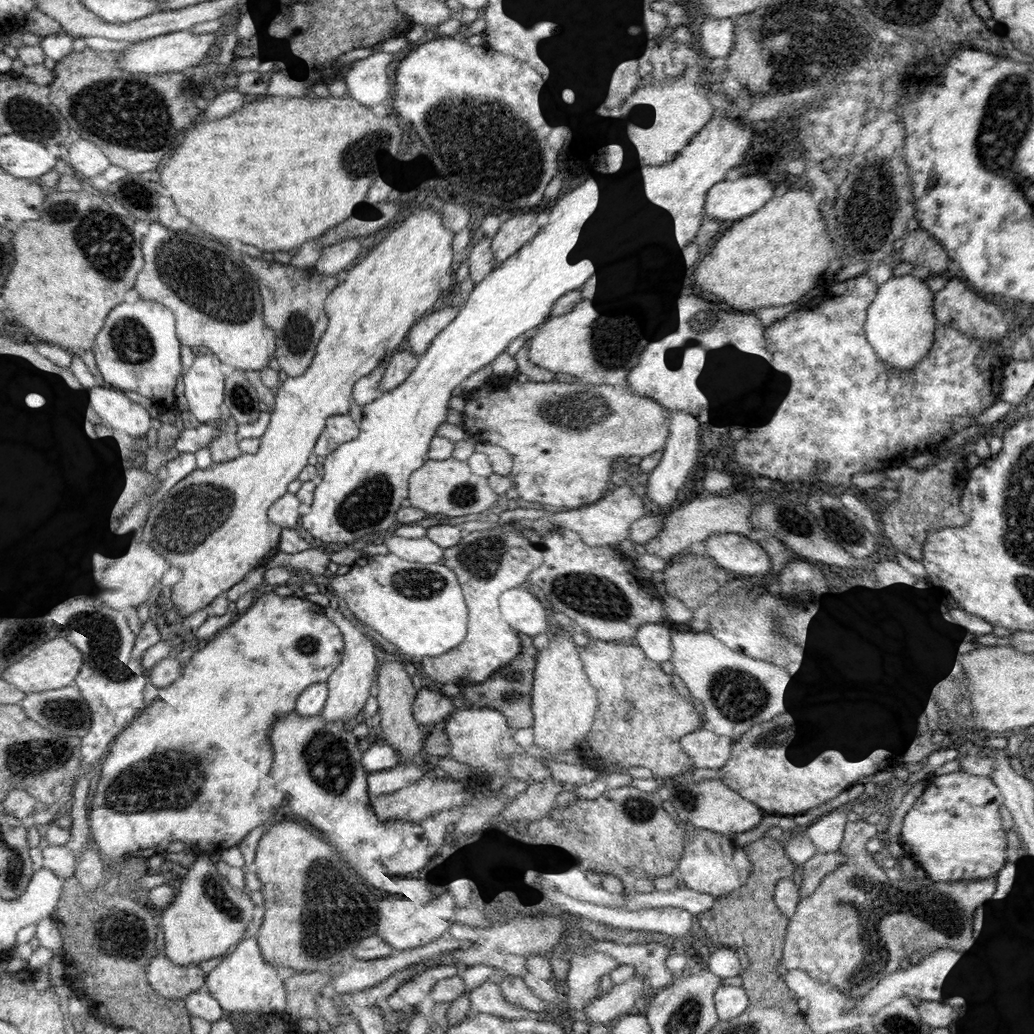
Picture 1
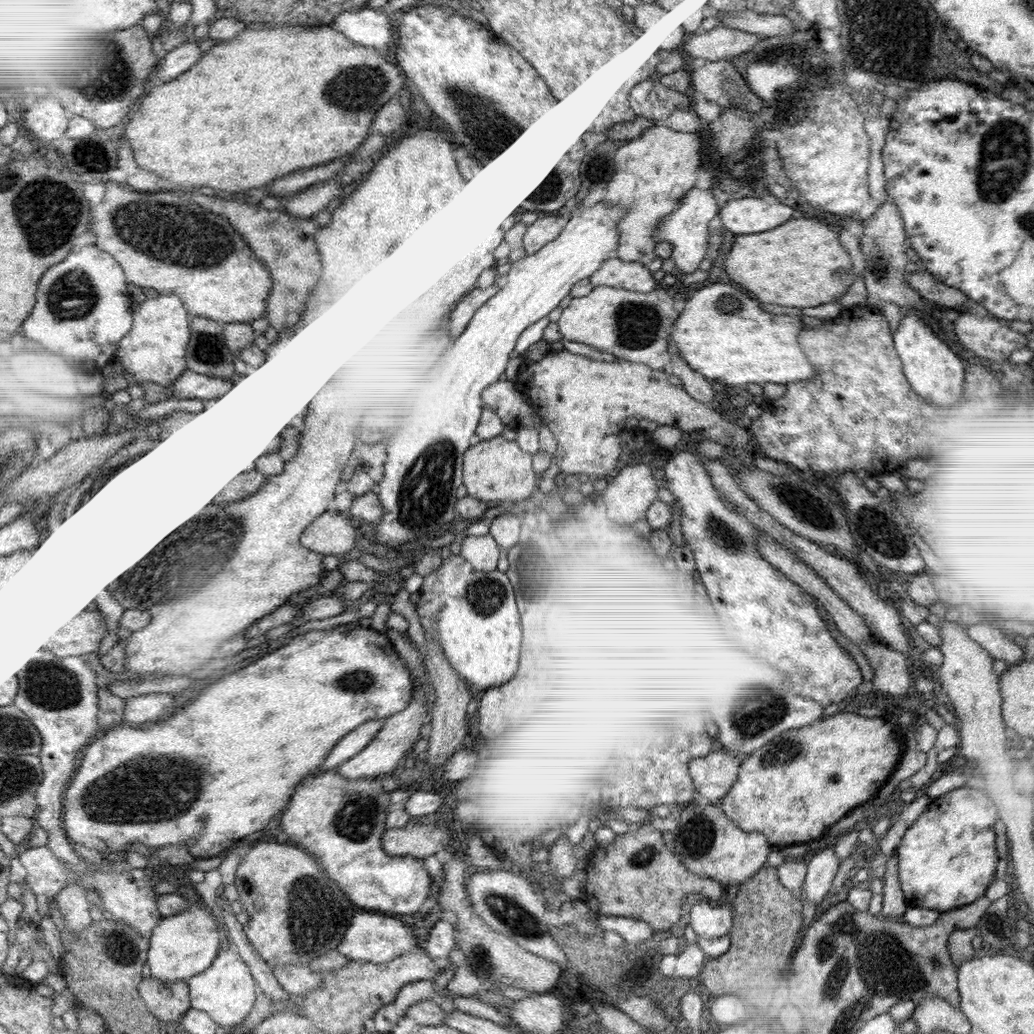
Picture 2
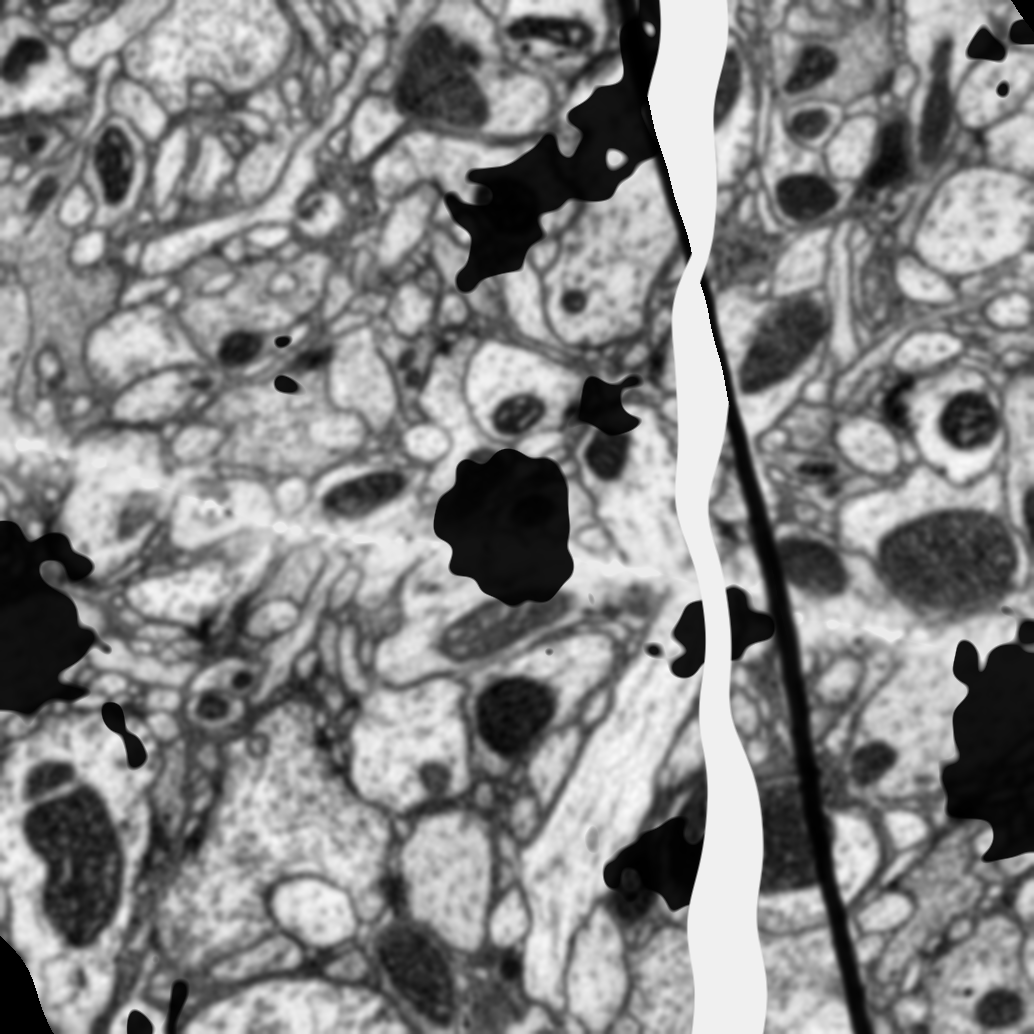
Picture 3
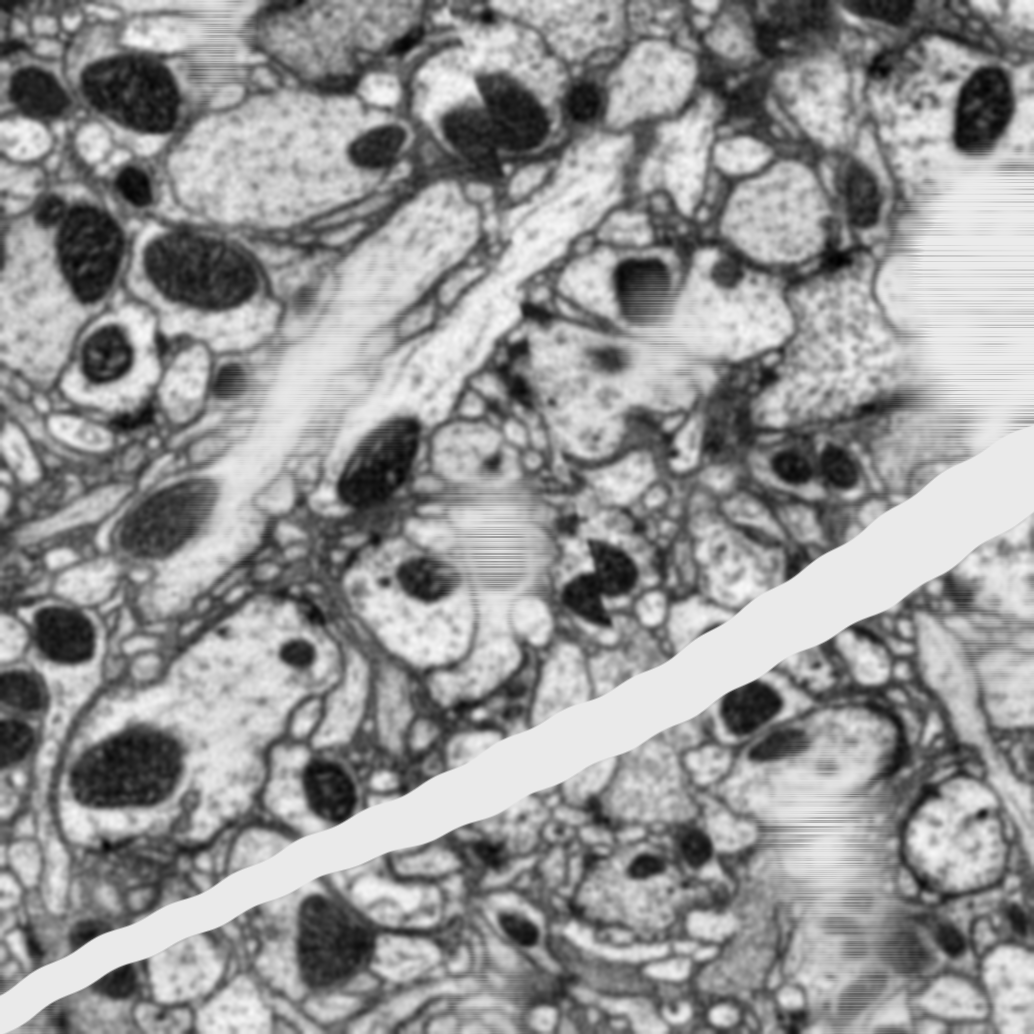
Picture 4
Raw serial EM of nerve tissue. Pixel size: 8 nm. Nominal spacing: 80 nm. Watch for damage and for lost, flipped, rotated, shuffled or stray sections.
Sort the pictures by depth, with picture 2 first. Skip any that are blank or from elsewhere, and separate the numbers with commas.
2, 4, 1, 3

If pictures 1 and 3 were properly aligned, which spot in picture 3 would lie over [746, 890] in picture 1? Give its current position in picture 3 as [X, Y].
[89, 335]

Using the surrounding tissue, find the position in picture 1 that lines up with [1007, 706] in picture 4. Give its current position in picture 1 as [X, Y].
[1005, 707]

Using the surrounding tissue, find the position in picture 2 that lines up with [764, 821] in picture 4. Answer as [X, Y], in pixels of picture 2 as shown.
[771, 837]

